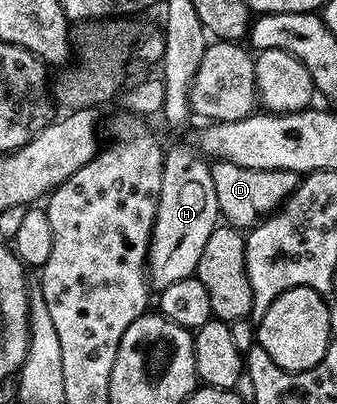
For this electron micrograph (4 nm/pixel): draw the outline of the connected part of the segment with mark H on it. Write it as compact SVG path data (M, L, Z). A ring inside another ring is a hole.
M193 145L190 146L174 146L171 150L169 147L162 160L160 196L156 204L156 220L150 233L150 251L146 257L148 281L158 292L168 288L168 284L176 284L176 280L195 277L200 264L200 256L204 252L204 243L220 224L216 188L212 184L212 172L210 171L211 163Z

